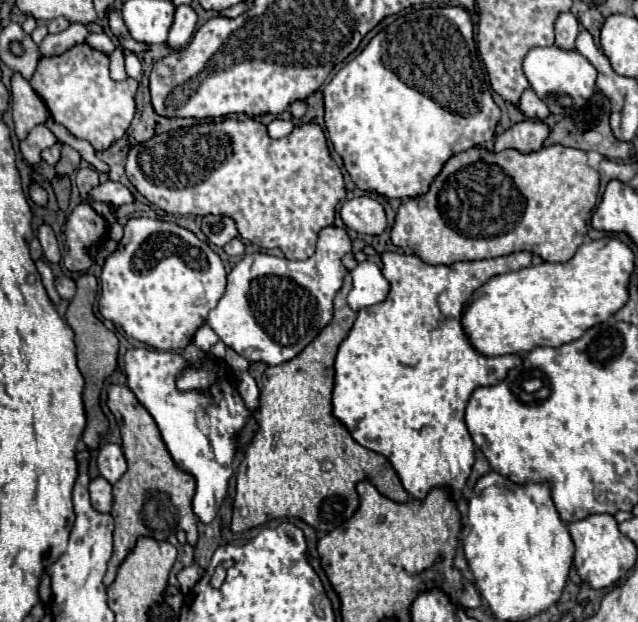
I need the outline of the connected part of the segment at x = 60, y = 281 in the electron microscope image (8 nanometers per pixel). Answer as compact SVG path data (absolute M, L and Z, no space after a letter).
M62 275L62 277L56 279L56 289L58 289L58 293L60 293L62 299L70 301L74 297L74 293L76 293L76 283L70 277Z

